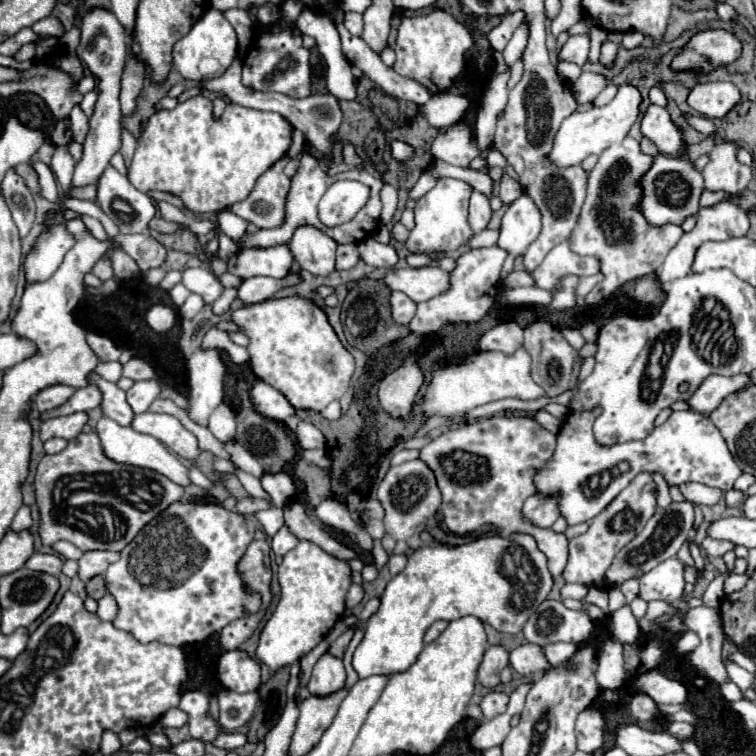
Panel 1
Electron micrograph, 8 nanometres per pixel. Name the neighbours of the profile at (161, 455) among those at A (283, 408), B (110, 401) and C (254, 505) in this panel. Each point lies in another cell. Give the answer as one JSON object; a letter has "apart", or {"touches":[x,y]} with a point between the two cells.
{"A":"apart","B":{"touches":[115,420]},"C":"apart"}

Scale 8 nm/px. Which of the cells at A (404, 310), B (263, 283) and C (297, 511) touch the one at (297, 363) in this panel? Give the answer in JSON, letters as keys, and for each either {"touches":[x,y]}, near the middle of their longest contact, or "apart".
{"A":"apart","B":{"touches":[260,301]},"C":"apart"}

